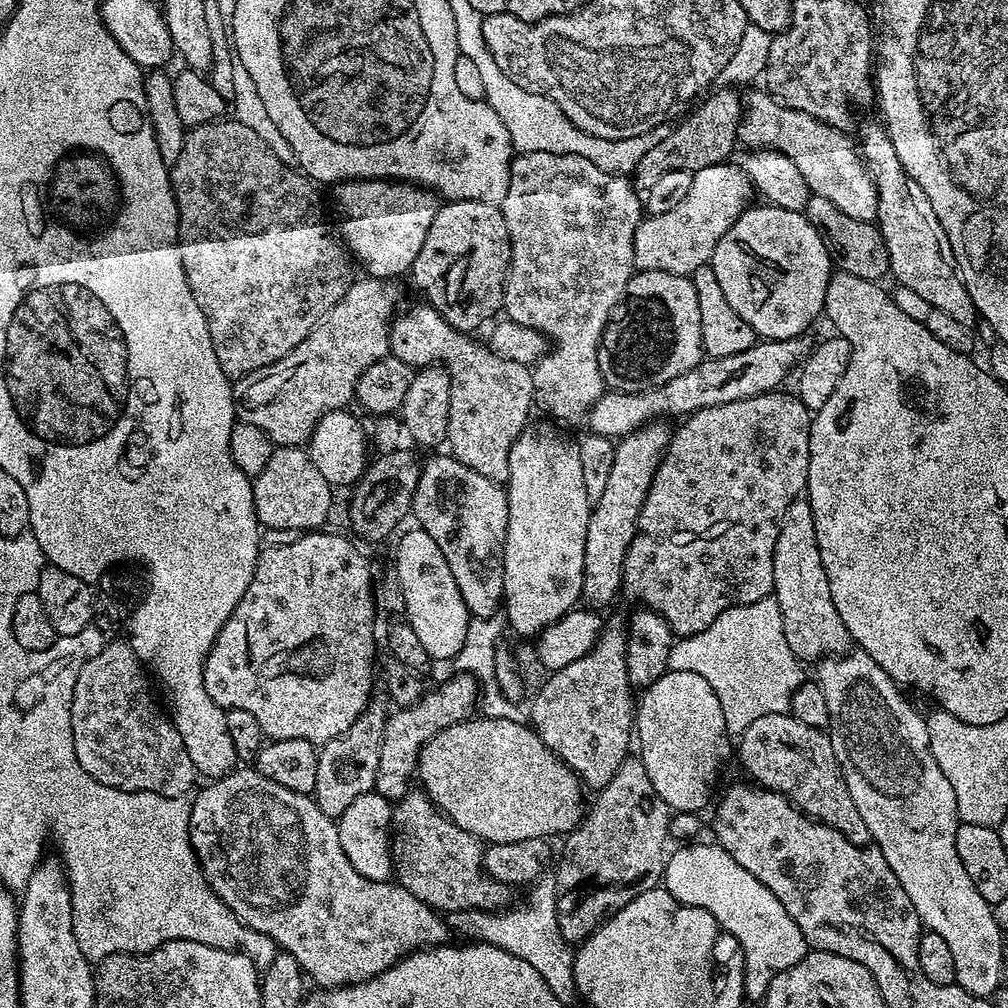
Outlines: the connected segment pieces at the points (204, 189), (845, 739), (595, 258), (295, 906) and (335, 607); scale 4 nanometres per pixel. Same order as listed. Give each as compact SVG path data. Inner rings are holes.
M221 118L191 129L185 135L182 154L178 156L178 162L171 165L170 171L176 205L180 210L179 246L182 264L194 298L208 323L214 354L218 354L218 366L222 366L222 370L229 378L239 378L286 358L286 354L290 354L290 350L294 350L298 342L305 340L316 329L317 324L327 316L328 311L344 297L354 279L352 273L354 257L339 231L328 221L328 216L324 213L324 200L319 192L321 189L305 176L299 167L282 162L282 158L278 158L272 147L262 138L258 138L258 134L250 130L250 126L235 118Z
M852 650L839 658L825 658L819 661L817 668L820 669L817 670L814 680L819 684L823 696L826 697L828 728L832 737L834 754L844 772L844 781L850 790L850 798L854 798L854 806L858 806L858 814L862 814L862 822L866 822L866 830L871 843L879 848L880 853L886 858L886 862L890 862L890 870L894 870L894 878L898 878L898 882L902 882L902 890L906 890L910 902L914 902L914 910L920 916L921 925L927 931L940 935L950 945L950 954L954 954L954 974L959 987L975 996L988 998L995 995L992 993L999 986L1004 972L1004 936L1000 933L1003 932L1002 926L996 920L993 905L988 904L986 898L982 898L982 894L978 894L974 882L970 882L970 874L966 874L966 870L962 866L962 858L958 858L956 849L958 817L954 786L950 786L950 778L946 778L946 774L942 774L942 766L938 766L938 762L930 750L930 734L925 713L923 711L916 712L915 706L900 693L903 692L901 685L895 684L890 678L890 674L886 674L886 670L882 670L882 666L878 666L878 662L874 662L874 658L870 658L870 654L866 654L864 651Z
M521 152L513 159L510 166L510 186L506 190L502 211L506 218L506 230L510 234L510 246L512 247L512 264L508 267L508 280L504 283L503 311L506 313L507 319L518 322L527 328L538 330L541 336L550 341L550 350L545 351L532 368L534 400L539 411L541 408L542 411L549 412L553 416L549 416L553 421L565 420L568 424L576 424L587 417L594 402L598 402L598 398L606 391L606 385L598 366L598 350L604 327L607 326L609 320L613 319L618 305L625 299L624 291L630 278L634 275L636 263L634 234L642 219L641 193L627 175L615 176L606 170L598 170L598 166L594 166L594 162L586 162L586 158L578 158L578 154L559 156L549 152Z
M252 766L237 767L228 775L213 779L205 784L208 785L204 789L201 787L195 793L196 800L194 799L191 803L192 814L188 827L188 837L192 839L192 849L196 851L196 858L200 861L200 869L203 870L212 889L216 891L217 898L248 927L255 932L266 934L283 951L292 955L300 963L305 977L311 983L313 980L316 986L324 990L344 988L347 984L360 984L364 980L382 974L411 952L418 952L421 948L431 948L445 943L449 939L450 928L445 917L431 908L429 904L422 902L414 894L410 894L410 890L406 890L398 882L371 880L358 874L358 870L354 870L354 866L350 866L350 858L346 858L346 850L342 850L342 842L338 842L337 821L331 816L322 814L322 810L318 810L316 801L311 795L295 792L286 786L278 786L278 782L270 782L270 778L266 778Z
M313 530L297 535L289 544L276 544L273 548L265 547L256 559L254 578L250 578L250 586L246 586L246 594L242 594L242 602L234 606L230 618L222 626L218 638L212 643L210 654L204 663L204 685L206 694L214 698L219 708L225 710L237 708L246 710L258 718L265 737L272 740L286 738L302 738L306 742L323 746L328 740L333 740L342 734L364 713L369 700L373 699L372 675L376 672L376 614L377 602L374 599L374 576L368 560L351 544L353 541L347 535L335 536L329 530Z

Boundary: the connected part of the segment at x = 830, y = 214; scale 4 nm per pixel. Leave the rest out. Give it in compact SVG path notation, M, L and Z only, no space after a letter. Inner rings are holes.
M809 195L807 199L808 205L803 205L802 211L807 216L810 226L818 230L833 265L839 271L854 274L858 278L883 281L883 276L889 275L888 251L879 227L867 220L858 220L842 214L832 202L826 202L826 198L821 196Z

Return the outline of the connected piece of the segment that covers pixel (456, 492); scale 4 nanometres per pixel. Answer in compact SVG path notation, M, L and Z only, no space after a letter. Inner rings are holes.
M451 454L432 456L429 460L425 459L423 461L420 469L418 486L414 490L414 498L412 499L411 515L414 517L414 520L416 516L415 523L419 527L424 528L426 534L430 534L430 538L434 538L434 542L438 542L442 554L446 554L446 562L450 562L450 572L454 574L454 580L458 582L458 588L462 590L462 598L466 602L469 613L473 617L488 617L496 614L504 600L504 543L506 542L506 530L508 529L507 491L497 481L491 480L490 478L482 478L482 474L470 470L470 466L462 466L462 462L458 462L456 457Z

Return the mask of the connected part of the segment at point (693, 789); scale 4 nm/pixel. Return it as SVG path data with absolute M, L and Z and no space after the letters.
M669 669L658 679L651 684L650 687L646 688L637 699L636 709L634 712L634 730L636 733L636 744L638 749L638 755L642 760L643 764L646 766L646 772L650 775L650 782L654 785L654 790L657 790L658 796L666 802L668 808L671 811L677 812L694 812L699 813L701 809L707 804L708 800L712 796L714 786L718 780L718 774L722 766L727 762L730 752L733 753L730 746L731 735L729 733L728 727L725 722L725 715L722 711L722 704L718 701L718 696L715 694L713 687L710 686L709 682L706 681L706 678L700 674L695 674L693 671L674 671Z

